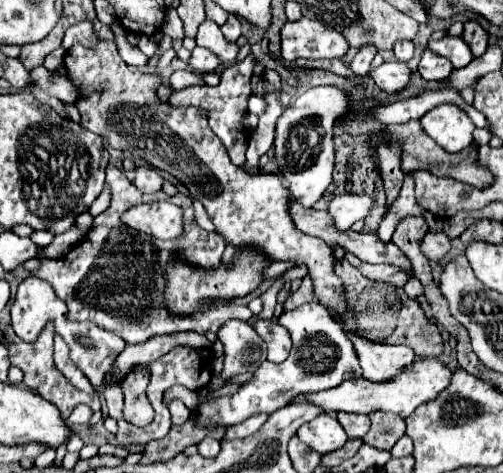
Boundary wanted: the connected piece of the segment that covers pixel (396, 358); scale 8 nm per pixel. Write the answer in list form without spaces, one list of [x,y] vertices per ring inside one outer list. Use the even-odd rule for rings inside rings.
[[[353,332],[347,336],[355,344],[363,368],[363,378],[369,382],[389,382],[415,362],[415,352],[409,346],[375,344]]]

